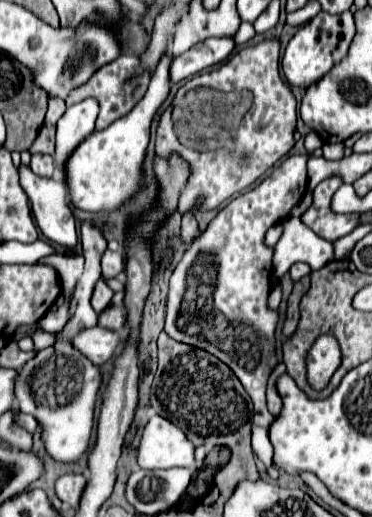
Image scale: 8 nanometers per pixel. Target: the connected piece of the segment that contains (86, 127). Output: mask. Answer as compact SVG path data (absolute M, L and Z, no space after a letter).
M85 99L81 103L75 103L67 107L67 111L61 115L57 123L57 139L55 139L55 165L59 173L65 179L65 167L71 157L71 153L91 135L95 129L99 105L95 99Z

